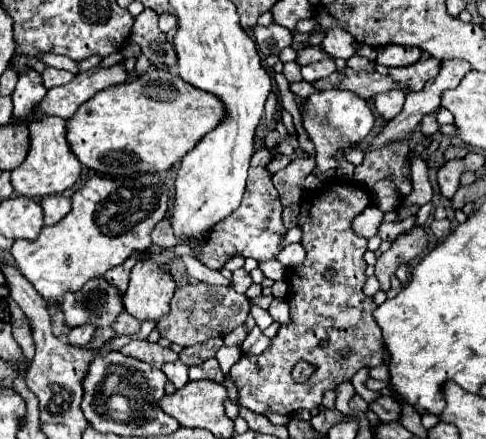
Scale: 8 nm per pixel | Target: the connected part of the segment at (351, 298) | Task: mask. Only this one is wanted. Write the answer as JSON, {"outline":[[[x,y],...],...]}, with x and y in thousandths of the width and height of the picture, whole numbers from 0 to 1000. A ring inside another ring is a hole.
{"outline":[[[693,410],[677,424],[660,424],[648,437],[636,437],[628,456],[615,465],[615,501],[611,515],[619,519],[619,560],[628,565],[632,583],[619,606],[591,610],[591,692],[599,702],[599,729],[591,738],[578,738],[566,770],[558,770],[558,788],[533,806],[533,811],[496,811],[488,829],[475,838],[475,861],[492,888],[492,925],[512,929],[516,938],[545,943],[545,938],[570,938],[570,943],[603,943],[611,934],[648,934],[660,920],[669,888],[689,888],[693,875],[718,870],[726,852],[751,834],[780,834],[788,825],[788,774],[784,774],[784,747],[767,729],[767,706],[776,702],[767,679],[755,679],[747,670],[751,647],[751,592],[747,579],[755,569],[755,542],[735,538],[722,519],[722,506],[730,492],[739,492],[755,469],[763,465],[763,442],[751,437],[743,424],[710,410]],[[706,793],[718,793],[722,806],[714,815],[702,815],[698,802]],[[623,815],[648,834],[648,847],[640,852],[632,875],[611,875],[599,861],[603,834]]]}

